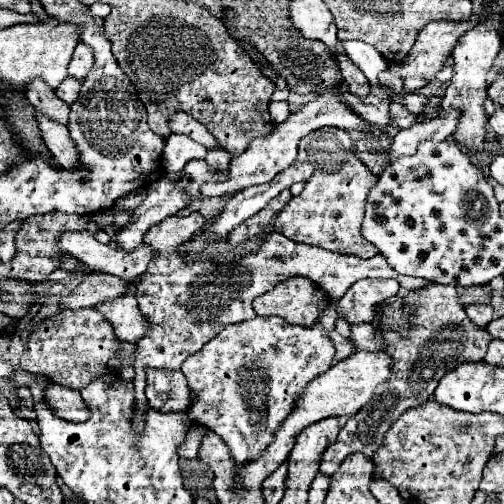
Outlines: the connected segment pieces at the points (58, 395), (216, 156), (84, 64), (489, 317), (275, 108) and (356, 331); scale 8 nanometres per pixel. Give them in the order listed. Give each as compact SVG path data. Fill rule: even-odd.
M48 384L46 388L46 398L54 412L62 416L64 420L74 420L74 422L86 422L90 418L90 412L80 396L80 392L74 392L72 388L60 386L60 384Z
M222 148L206 154L206 162L214 168L214 172L226 172L230 168L230 160L232 160L232 156Z
M78 42L76 50L74 50L74 56L72 56L72 62L70 62L70 66L68 66L68 74L70 74L72 78L82 80L82 78L86 78L88 72L92 70L92 64L94 64L94 56L92 56L90 48L88 48L86 44Z
M470 304L466 306L466 314L480 328L486 328L494 320L494 310L490 304Z
M269 102L268 111L272 116L272 122L276 122L276 124L286 120L286 116L290 114L288 102Z
M354 324L350 326L352 342L358 350L386 350L386 344L382 342L382 332L372 324Z

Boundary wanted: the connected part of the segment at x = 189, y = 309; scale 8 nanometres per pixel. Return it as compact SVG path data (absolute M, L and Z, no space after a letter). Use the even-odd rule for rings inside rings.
M192 212L190 216L178 218L168 216L166 220L158 222L144 234L144 242L156 250L156 258L150 262L148 272L142 274L142 280L136 286L136 300L140 312L150 320L152 328L146 332L142 340L136 342L136 376L134 376L134 432L144 430L144 416L148 410L148 400L144 394L146 374L144 368L158 368L158 370L180 370L182 362L198 352L212 336L222 332L228 324L246 322L256 316L252 308L254 296L260 296L274 288L274 284L292 278L304 276L314 280L330 298L342 298L346 290L362 278L394 278L406 290L420 290L430 286L430 280L412 278L398 274L384 256L376 254L374 258L362 260L350 254L336 254L316 246L298 244L282 236L280 232L272 232L258 252L246 254L238 264L230 266L216 266L210 260L196 260L190 262L178 254L176 246L186 242L198 228L202 228L206 218L200 212Z

